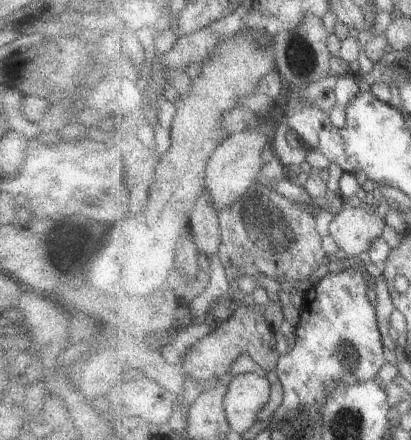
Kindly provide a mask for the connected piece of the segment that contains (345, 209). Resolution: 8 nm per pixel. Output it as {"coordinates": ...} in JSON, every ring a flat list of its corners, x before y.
{"coordinates":[[368,199,365,203,368,205,360,208,343,205,331,225,331,235,348,257,364,255,386,230,387,222,377,212,374,202]]}

